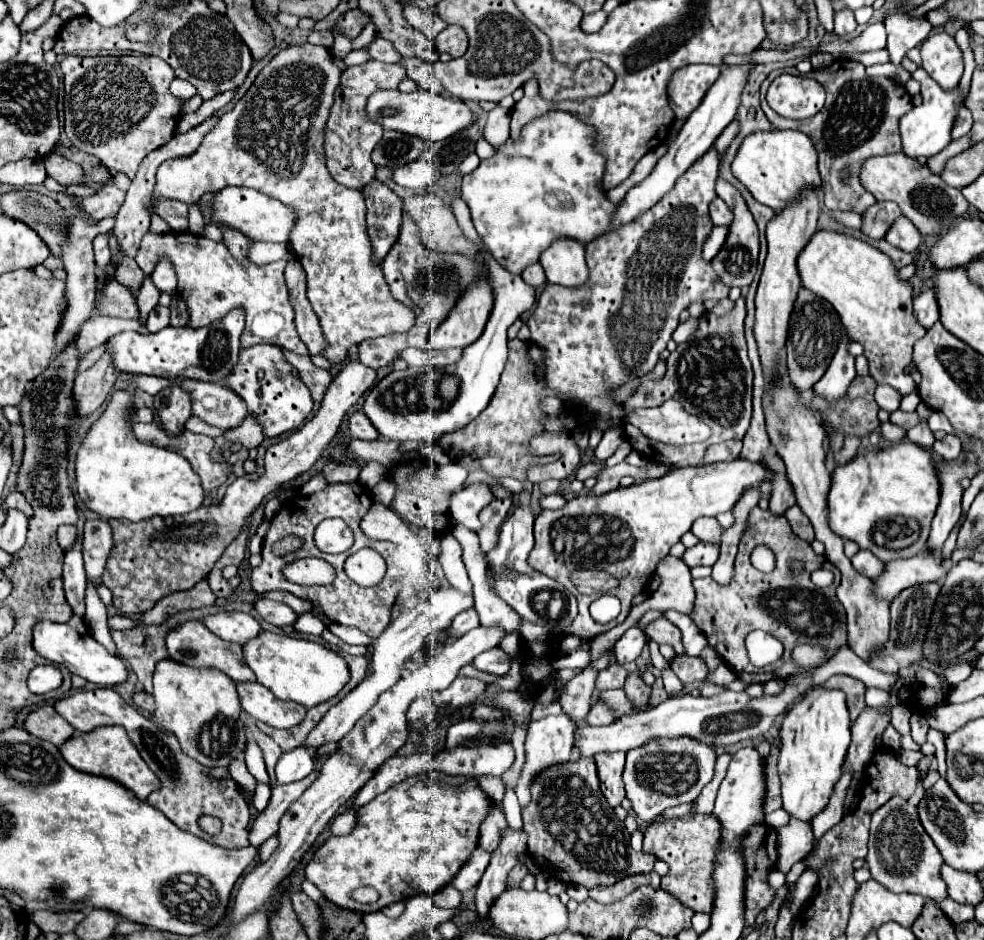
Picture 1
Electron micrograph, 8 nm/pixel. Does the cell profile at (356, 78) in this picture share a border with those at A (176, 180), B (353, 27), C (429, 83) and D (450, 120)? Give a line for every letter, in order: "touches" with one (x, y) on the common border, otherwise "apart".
A: touches (324, 153)
B: apart
C: touches (404, 69)
D: touches (367, 102)

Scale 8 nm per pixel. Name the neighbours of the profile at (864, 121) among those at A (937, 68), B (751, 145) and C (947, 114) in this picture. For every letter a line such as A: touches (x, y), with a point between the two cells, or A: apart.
A: apart
B: touches (814, 148)
C: touches (899, 128)

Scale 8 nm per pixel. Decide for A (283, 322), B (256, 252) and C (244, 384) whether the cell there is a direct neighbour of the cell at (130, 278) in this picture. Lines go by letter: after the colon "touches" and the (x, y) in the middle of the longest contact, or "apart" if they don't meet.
A: touches (139, 267)
B: apart
C: apart

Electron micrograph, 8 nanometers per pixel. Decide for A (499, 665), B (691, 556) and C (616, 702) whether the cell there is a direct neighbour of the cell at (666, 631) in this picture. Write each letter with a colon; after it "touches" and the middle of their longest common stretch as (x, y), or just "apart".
A: apart
B: apart
C: apart

